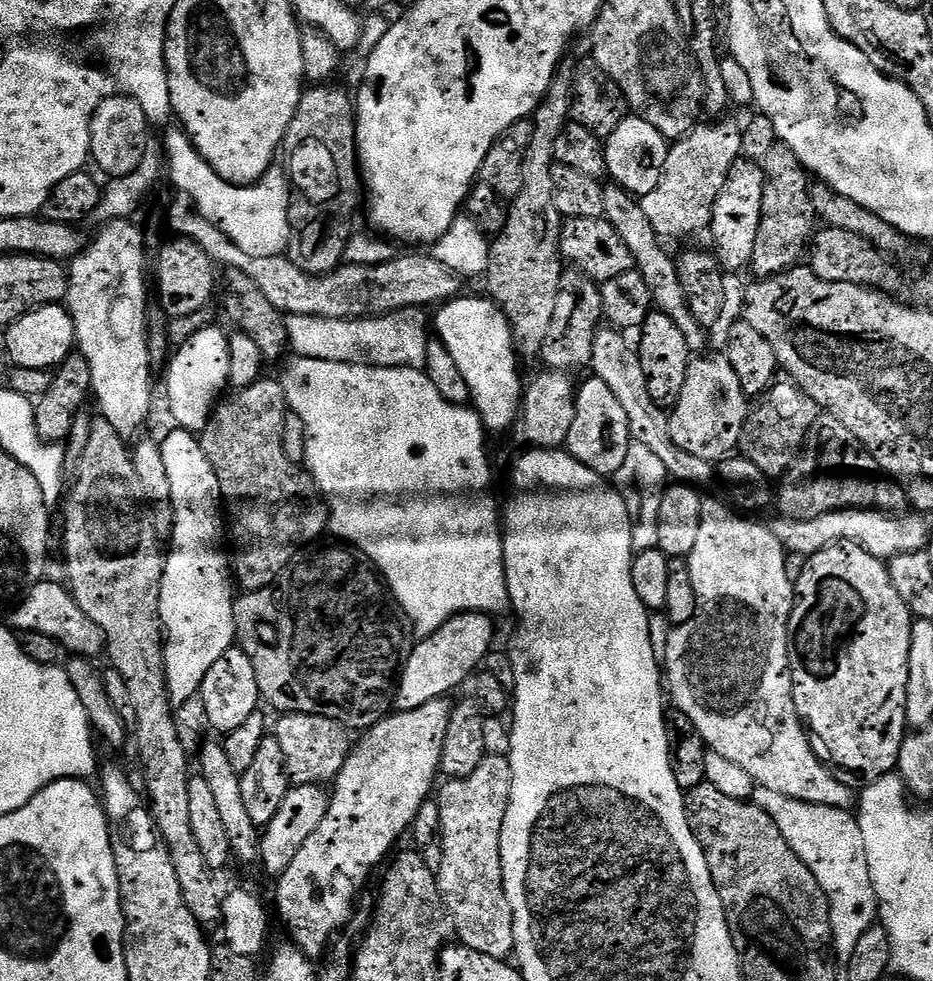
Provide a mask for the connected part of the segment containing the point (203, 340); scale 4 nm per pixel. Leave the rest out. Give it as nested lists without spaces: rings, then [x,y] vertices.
[[[209,326],[198,330],[186,343],[179,345],[167,361],[168,412],[172,415],[171,423],[193,434],[203,432],[208,425],[208,419],[212,416],[213,408],[225,395],[224,388],[229,387],[230,336],[228,332],[224,333],[222,329],[216,327]]]

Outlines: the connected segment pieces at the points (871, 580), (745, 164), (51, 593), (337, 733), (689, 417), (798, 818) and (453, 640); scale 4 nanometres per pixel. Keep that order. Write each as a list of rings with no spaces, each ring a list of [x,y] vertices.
[[[832,544],[818,554],[807,557],[803,564],[804,569],[801,570],[800,577],[797,575],[794,580],[794,599],[788,623],[788,668],[792,672],[794,706],[800,715],[800,723],[804,725],[808,733],[813,752],[821,760],[831,765],[841,777],[857,776],[862,780],[861,782],[871,782],[889,775],[897,767],[900,747],[904,745],[905,735],[909,731],[906,718],[906,678],[910,662],[910,634],[914,617],[910,614],[910,610],[906,610],[906,602],[898,598],[898,590],[894,590],[894,582],[890,582],[887,563],[874,558],[874,554],[862,550],[856,544]]]
[[[738,159],[726,178],[726,186],[722,186],[722,194],[718,194],[718,202],[714,202],[710,233],[716,243],[714,255],[725,273],[740,272],[751,265],[762,222],[764,177],[763,167],[757,161]]]
[[[45,578],[39,580],[33,588],[27,589],[19,603],[11,609],[11,627],[20,634],[46,634],[46,638],[54,638],[54,642],[58,642],[65,653],[72,652],[68,654],[76,658],[95,661],[96,656],[103,657],[106,641],[102,630],[85,614],[82,606],[78,606],[71,591],[63,583],[60,584],[55,584],[51,578]]]
[[[289,712],[279,717],[274,735],[276,741],[282,746],[284,765],[288,771],[291,783],[319,784],[321,786],[335,781],[336,775],[348,761],[350,743],[348,744],[349,729],[337,720],[314,714],[298,714]]]
[[[727,355],[707,356],[689,363],[682,392],[670,410],[669,420],[676,446],[714,464],[727,459],[739,447],[750,402]]]
[[[789,799],[776,803],[780,804],[771,805],[770,811],[778,830],[782,830],[782,838],[786,838],[790,850],[798,854],[814,878],[818,878],[832,914],[832,931],[836,934],[844,931],[843,955],[854,954],[858,938],[862,938],[864,931],[878,920],[876,894],[870,882],[859,819],[847,808],[830,808]]]
[[[459,612],[434,634],[423,637],[419,641],[420,645],[417,648],[415,645],[404,661],[395,711],[418,710],[418,706],[426,706],[426,702],[447,697],[452,694],[448,692],[459,689],[487,661],[489,652],[493,651],[492,639],[496,632],[492,624],[493,617],[483,612]]]

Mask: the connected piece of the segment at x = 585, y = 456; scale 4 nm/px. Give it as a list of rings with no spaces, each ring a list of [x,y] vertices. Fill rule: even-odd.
[[[588,378],[584,385],[581,383],[576,389],[574,423],[570,425],[566,445],[568,455],[582,462],[582,466],[597,472],[599,476],[612,478],[626,461],[627,451],[633,443],[630,426],[626,422],[626,414],[618,398],[614,398],[610,386],[606,386],[606,382],[595,378]]]

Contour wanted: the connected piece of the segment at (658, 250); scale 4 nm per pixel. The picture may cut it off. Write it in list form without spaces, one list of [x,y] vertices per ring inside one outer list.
[[[615,182],[605,183],[603,189],[603,219],[608,220],[610,226],[614,226],[614,230],[618,230],[622,242],[626,242],[632,255],[635,271],[640,272],[646,280],[653,305],[670,318],[674,318],[674,326],[678,326],[678,330],[682,330],[682,338],[686,338],[689,353],[703,353],[705,351],[703,348],[708,344],[709,333],[700,325],[698,318],[694,318],[694,314],[690,314],[690,306],[684,297],[682,282],[678,282],[676,261],[671,255],[668,257],[667,250],[660,245],[663,244],[661,237],[657,236],[654,226],[650,226],[650,218],[646,218],[646,210],[640,208],[640,200]]]

